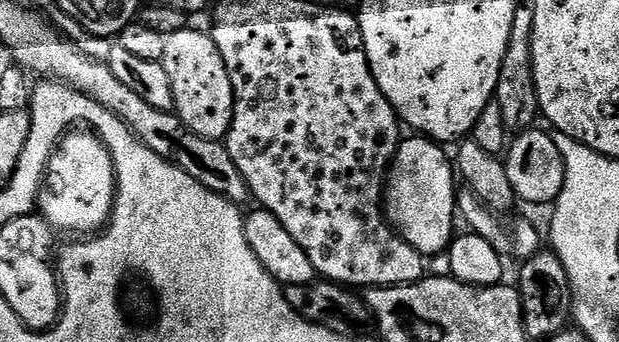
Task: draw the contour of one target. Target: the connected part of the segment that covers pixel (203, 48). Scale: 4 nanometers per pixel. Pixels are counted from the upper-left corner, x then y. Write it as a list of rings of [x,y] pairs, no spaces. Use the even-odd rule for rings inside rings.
[[[187,26],[175,34],[165,37],[163,42],[162,66],[167,70],[167,78],[173,91],[175,114],[192,132],[208,140],[224,141],[233,125],[233,87],[227,74],[227,66],[219,54],[219,46],[215,46],[212,35],[208,31],[200,32],[193,26]]]

